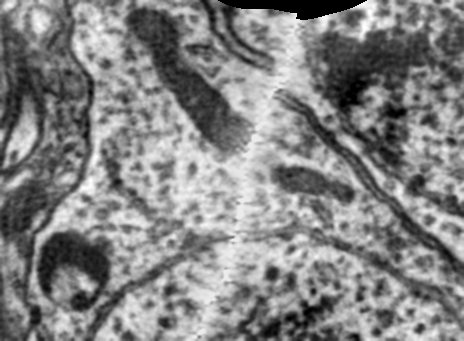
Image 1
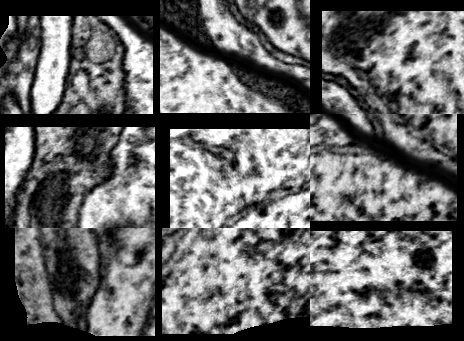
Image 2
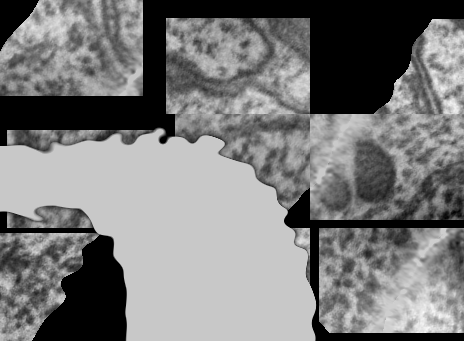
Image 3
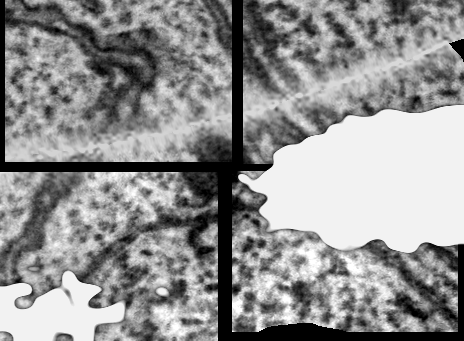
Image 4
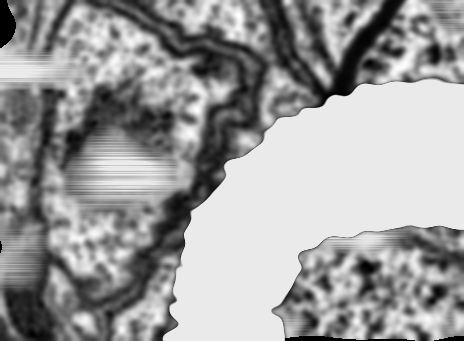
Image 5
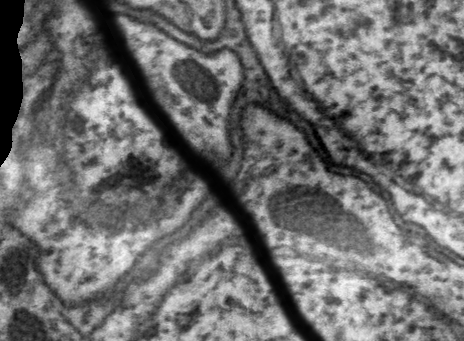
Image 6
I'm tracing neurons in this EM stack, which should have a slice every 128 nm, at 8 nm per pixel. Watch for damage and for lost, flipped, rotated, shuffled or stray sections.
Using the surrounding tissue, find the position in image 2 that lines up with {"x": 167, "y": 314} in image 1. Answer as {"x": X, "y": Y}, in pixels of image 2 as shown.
{"x": 225, "y": 254}

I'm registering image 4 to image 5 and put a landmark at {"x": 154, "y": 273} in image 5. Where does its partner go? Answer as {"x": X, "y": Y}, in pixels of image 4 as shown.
{"x": 44, "y": 275}

